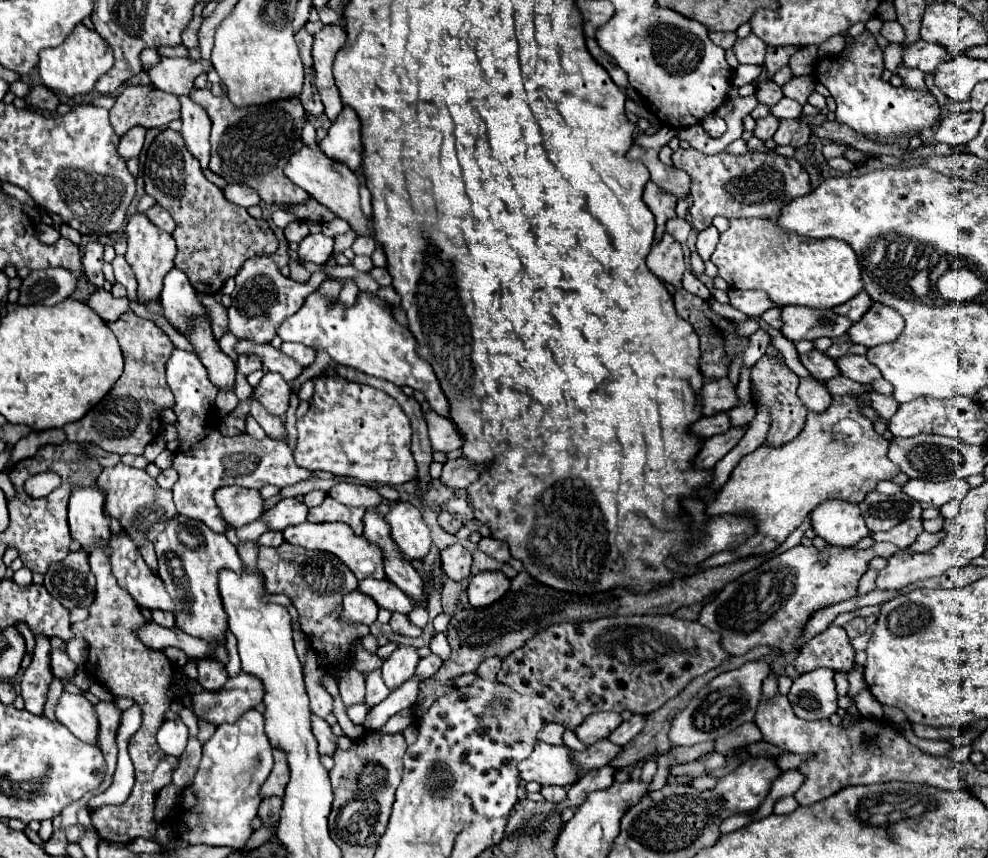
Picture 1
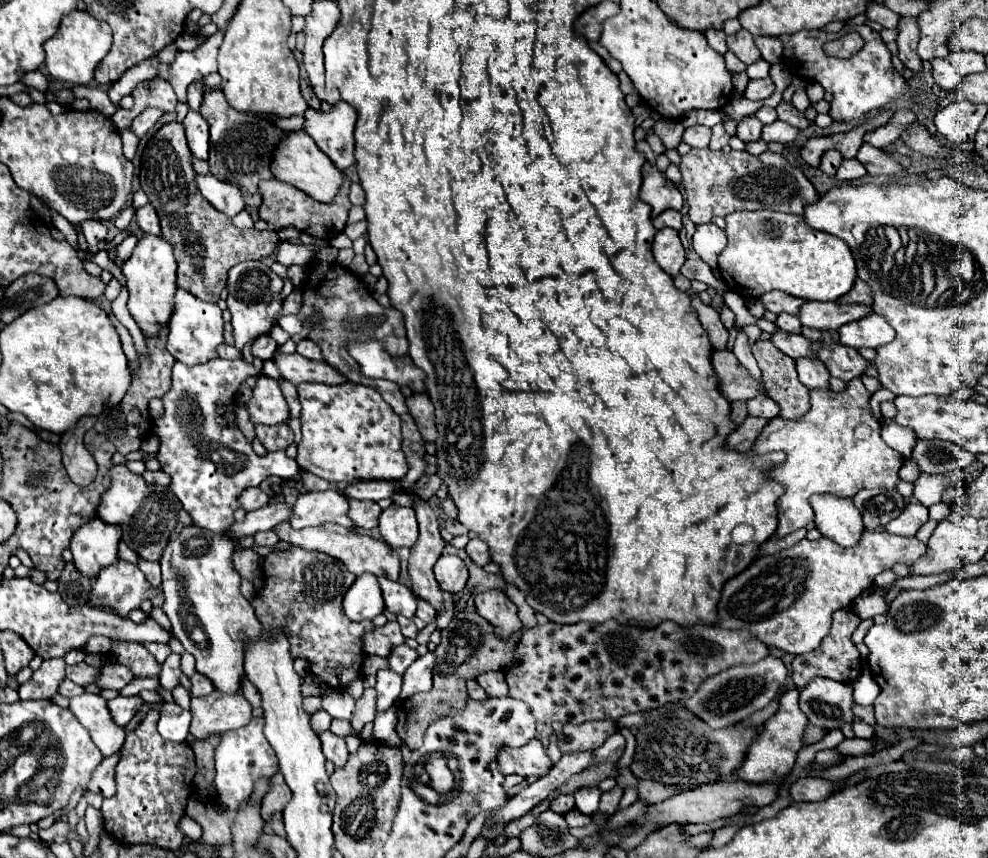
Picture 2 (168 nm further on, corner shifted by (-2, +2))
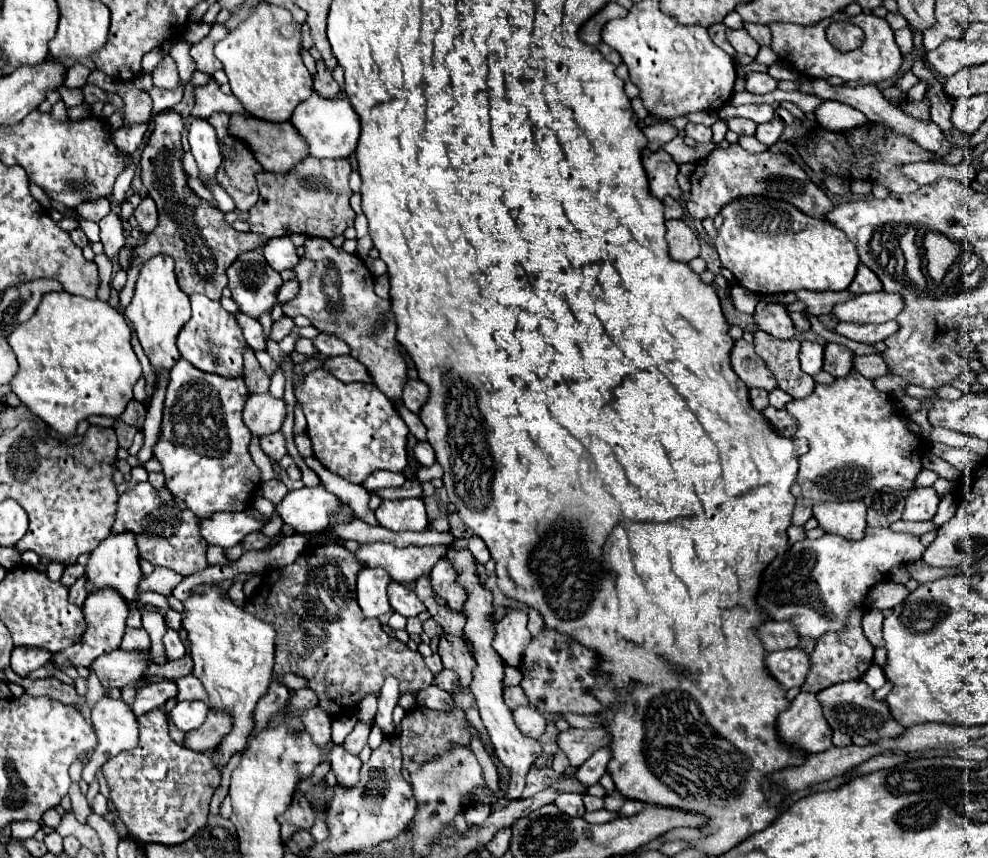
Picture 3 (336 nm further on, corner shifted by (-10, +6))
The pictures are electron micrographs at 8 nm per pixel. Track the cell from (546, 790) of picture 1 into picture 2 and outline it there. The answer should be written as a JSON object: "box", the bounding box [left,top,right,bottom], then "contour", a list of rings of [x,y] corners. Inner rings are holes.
{"box":[550,794,574,814],"contour":[[[558,794],[552,802],[550,802],[550,810],[558,812],[558,814],[566,814],[568,810],[574,808],[574,796],[572,794]]]}

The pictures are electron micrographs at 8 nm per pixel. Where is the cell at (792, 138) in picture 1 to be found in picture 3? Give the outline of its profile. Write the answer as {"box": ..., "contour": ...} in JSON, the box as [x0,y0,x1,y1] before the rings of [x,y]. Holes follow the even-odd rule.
{"box":[754,120,784,146],"contour":[[[770,120],[770,122],[758,124],[758,128],[756,128],[756,134],[754,134],[754,136],[756,136],[762,144],[770,146],[770,144],[774,144],[774,142],[780,138],[782,128],[784,128],[784,126],[782,126],[778,120]]]}

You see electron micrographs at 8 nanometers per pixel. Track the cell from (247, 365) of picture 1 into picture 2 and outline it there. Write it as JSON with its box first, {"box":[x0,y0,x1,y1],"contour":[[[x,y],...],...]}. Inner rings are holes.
{"box":[252,336,278,360],"contour":[[[264,336],[264,338],[258,338],[256,342],[252,342],[252,354],[260,360],[270,360],[276,352],[278,344],[270,338],[270,336]]]}

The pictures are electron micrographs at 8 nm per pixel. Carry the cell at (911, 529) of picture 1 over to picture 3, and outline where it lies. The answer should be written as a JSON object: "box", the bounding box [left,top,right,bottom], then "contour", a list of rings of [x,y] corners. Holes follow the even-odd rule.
{"box":[902,488,938,520],"contour":[[[912,488],[906,496],[906,508],[902,520],[932,520],[938,510],[938,494],[930,488]]]}

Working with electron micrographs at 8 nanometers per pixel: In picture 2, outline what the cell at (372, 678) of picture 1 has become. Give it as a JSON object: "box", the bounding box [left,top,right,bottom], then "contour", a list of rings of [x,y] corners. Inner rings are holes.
{"box":[350,688,376,732],"contour":[[[366,688],[362,698],[356,700],[356,714],[350,722],[354,732],[360,732],[366,722],[372,722],[374,712],[376,712],[376,688]]]}

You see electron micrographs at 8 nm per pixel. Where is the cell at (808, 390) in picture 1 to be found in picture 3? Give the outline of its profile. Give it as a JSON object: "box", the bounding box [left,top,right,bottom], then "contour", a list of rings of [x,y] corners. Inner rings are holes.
{"box":[800,342,824,376],"contour":[[[802,342],[800,344],[800,364],[802,364],[802,370],[810,376],[814,376],[816,372],[822,370],[822,362],[824,362],[824,346],[818,344],[818,342]]]}

